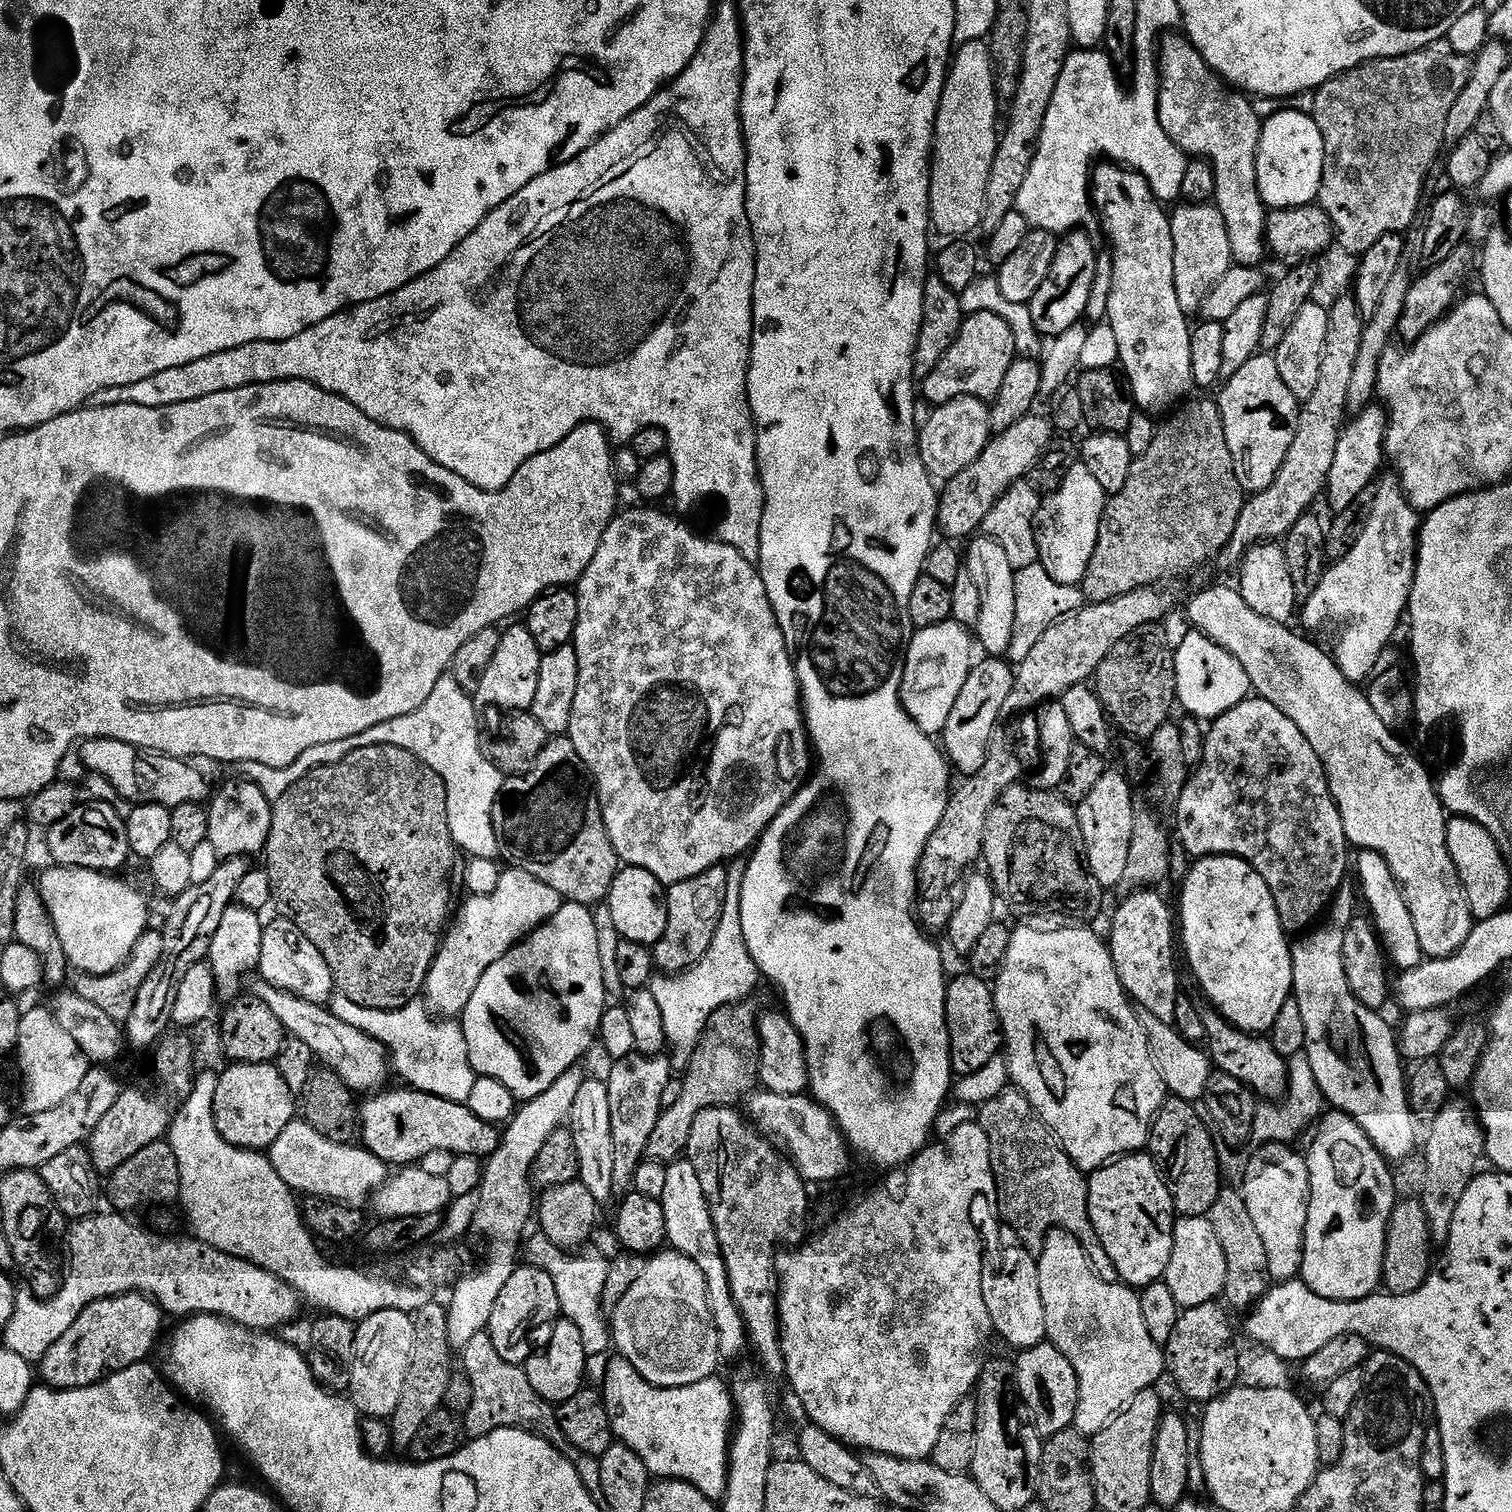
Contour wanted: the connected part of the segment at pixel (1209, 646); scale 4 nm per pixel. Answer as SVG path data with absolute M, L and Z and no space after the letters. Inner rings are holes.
M1195 630L1189 631L1184 641L1175 645L1176 657L1176 700L1179 707L1185 708L1189 717L1201 722L1211 722L1216 717L1226 714L1243 700L1249 699L1250 685L1246 670L1222 646Z

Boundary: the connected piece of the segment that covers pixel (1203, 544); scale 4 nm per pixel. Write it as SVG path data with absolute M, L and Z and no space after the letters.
M1215 399L1196 400L1193 404L1187 404L1173 411L1167 417L1169 420L1157 427L1154 442L1150 442L1150 450L1146 450L1146 454L1133 459L1130 466L1130 478L1126 478L1126 486L1122 486L1122 490L1111 493L1110 499L1105 503L1104 517L1098 534L1098 546L1094 546L1094 558L1090 558L1090 566L1084 575L1082 591L1085 601L1094 604L1110 602L1130 590L1145 588L1151 584L1159 585L1161 582L1172 582L1175 576L1188 576L1191 572L1198 571L1203 564L1208 564L1211 560L1215 561L1230 542L1234 534L1234 526L1238 526L1238 514L1242 514L1244 509L1246 493L1242 490L1242 486L1238 486L1238 474L1234 474L1234 458L1230 458L1230 446L1226 446L1226 430L1222 422L1220 406Z

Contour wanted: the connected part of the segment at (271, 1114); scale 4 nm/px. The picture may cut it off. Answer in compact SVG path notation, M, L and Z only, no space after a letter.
M275 1063L271 1064L232 1064L225 1067L218 1076L218 1090L214 1094L214 1118L218 1130L222 1134L222 1138L226 1138L226 1142L230 1142L239 1148L251 1148L253 1150L268 1150L271 1149L274 1142L278 1142L278 1134L282 1134L282 1130L286 1130L286 1126L290 1126L292 1121L298 1116L298 1100L290 1090L290 1086L286 1086L286 1081L283 1080L282 1074L278 1074Z

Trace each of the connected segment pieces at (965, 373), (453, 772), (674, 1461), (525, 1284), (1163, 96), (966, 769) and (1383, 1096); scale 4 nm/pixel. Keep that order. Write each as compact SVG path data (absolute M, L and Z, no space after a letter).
M973 312L965 315L964 324L960 327L954 346L942 354L942 362L922 382L922 396L932 406L949 404L960 396L969 396L975 400L991 402L996 399L998 390L1006 378L1006 370L1018 359L1014 346L1014 334L998 314Z
M445 674L438 678L434 690L430 690L430 698L426 698L418 710L402 718L382 722L354 738L346 738L342 744L349 752L375 744L410 750L410 754L430 766L446 786L446 810L457 849L461 853L469 852L467 855L472 858L496 860L500 851L492 825L492 811L505 777L483 756L482 733L476 721L476 711L478 705L470 693L462 690L453 676Z
M615 1359L609 1362L608 1369L604 1372L604 1388L602 1387L613 1437L619 1443L630 1446L630 1450L642 1458L649 1477L657 1481L681 1480L702 1490L706 1498L723 1501L728 1485L728 1449L732 1442L736 1415L729 1385L724 1385L722 1381L716 1380L715 1375L711 1375L702 1382L694 1382L685 1388L659 1388L646 1382L646 1378L642 1378L642 1374L638 1374L638 1370L634 1370L628 1360Z
M517 1266L514 1274L510 1274L502 1294L498 1294L498 1302L494 1302L494 1314L490 1314L486 1331L490 1342L494 1342L494 1350L498 1350L498 1355L505 1362L524 1366L534 1354L534 1347L528 1341L532 1332L539 1328L547 1329L561 1319L561 1316L558 1290L550 1274L544 1269Z
M1168 34L1159 41L1158 63L1160 65L1158 114L1162 130L1166 130L1166 134L1170 134L1173 142L1189 157L1203 158L1212 163L1216 179L1214 203L1226 222L1226 234L1230 234L1233 261L1240 266L1259 265L1261 263L1259 260L1266 256L1264 227L1268 221L1268 212L1256 185L1256 155L1262 120L1255 113L1253 101L1221 80L1204 61L1202 54L1198 54L1198 50L1183 35Z
M984 658L984 661L973 667L966 678L966 686L962 686L962 694L958 694L958 702L954 702L954 710L950 710L950 722L946 722L942 733L942 748L950 761L951 767L964 772L965 777L974 775L988 760L988 747L994 734L994 726L998 722L998 714L1010 698L1010 686L1014 668L1004 658Z
M1346 882L1340 891L1336 894L1336 899L1330 905L1330 911L1327 913L1326 921L1328 925L1325 928L1316 926L1307 934L1301 935L1300 940L1291 945L1292 949L1292 996L1298 1002L1298 1006L1302 1006L1302 1018L1306 1021L1306 1042L1304 1043L1304 1052L1310 1062L1310 1070L1314 1070L1314 1078L1320 1087L1321 1097L1325 1101L1332 1103L1333 1109L1339 1110L1347 1114L1350 1118L1354 1118L1358 1122L1358 1126L1362 1126L1362 1130L1370 1138L1370 1142L1374 1142L1374 1146L1383 1154L1385 1160L1395 1162L1395 1160L1404 1160L1412 1152L1412 1147L1416 1144L1416 1124L1418 1125L1417 1117L1413 1116L1412 1108L1408 1104L1408 1085L1406 1083L1406 1068L1402 1063L1400 1054L1400 1046L1398 1043L1397 1033L1394 1028L1391 1028L1386 1021L1380 1017L1381 1013L1375 1008L1367 1008L1364 1003L1359 1000L1356 995L1350 990L1350 982L1346 982L1346 966L1342 966L1342 942L1344 941L1344 929L1350 926L1352 920L1357 919L1358 912L1356 912L1356 900L1358 904L1358 896L1354 891L1353 885Z

